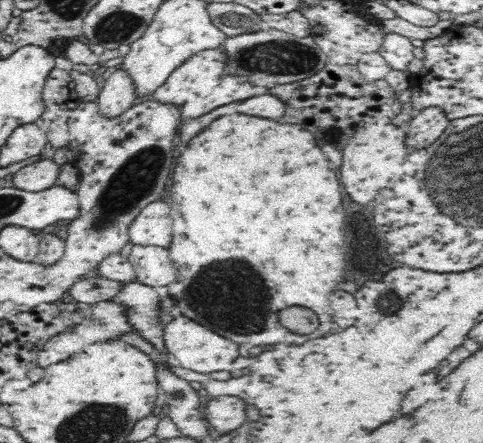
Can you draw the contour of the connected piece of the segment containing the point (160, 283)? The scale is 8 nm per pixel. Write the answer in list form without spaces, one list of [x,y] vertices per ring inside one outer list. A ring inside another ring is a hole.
[[[133,245],[128,261],[136,272],[135,280],[162,289],[173,281],[175,268],[168,249],[153,245]]]

